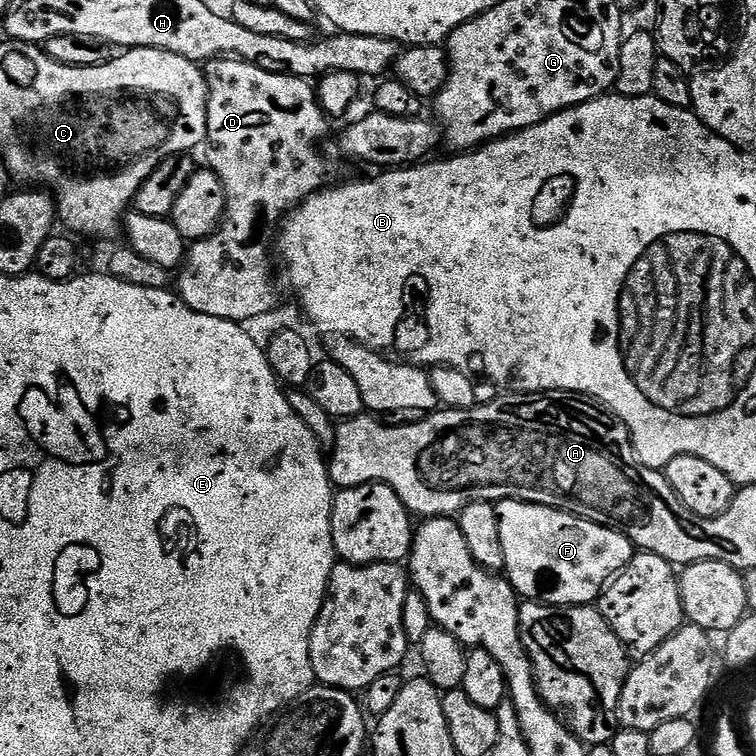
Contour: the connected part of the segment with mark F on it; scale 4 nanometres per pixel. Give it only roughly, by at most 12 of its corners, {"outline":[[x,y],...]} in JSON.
{"outline":[[496,504],[517,597],[595,605],[634,555],[621,532]]}

